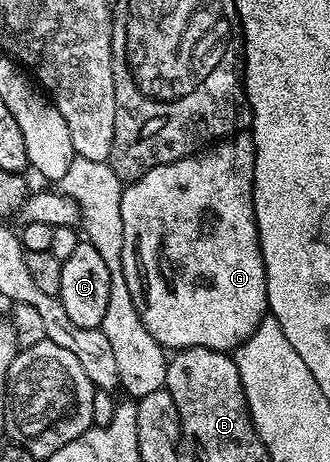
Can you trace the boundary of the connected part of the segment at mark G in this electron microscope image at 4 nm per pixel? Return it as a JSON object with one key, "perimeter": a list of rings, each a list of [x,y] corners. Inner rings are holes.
{"perimeter":[[[237,132],[199,152],[190,154],[186,158],[179,158],[176,162],[168,162],[165,166],[150,168],[140,178],[127,183],[121,192],[122,227],[125,233],[122,243],[122,272],[125,273],[126,285],[130,290],[130,297],[134,308],[141,318],[145,330],[163,348],[175,352],[189,350],[197,346],[207,350],[235,351],[241,342],[245,342],[256,330],[260,319],[265,317],[268,310],[268,293],[266,292],[266,272],[260,251],[260,237],[256,227],[256,213],[252,203],[252,173],[254,172],[254,156],[256,149],[252,143],[251,133]]]}

